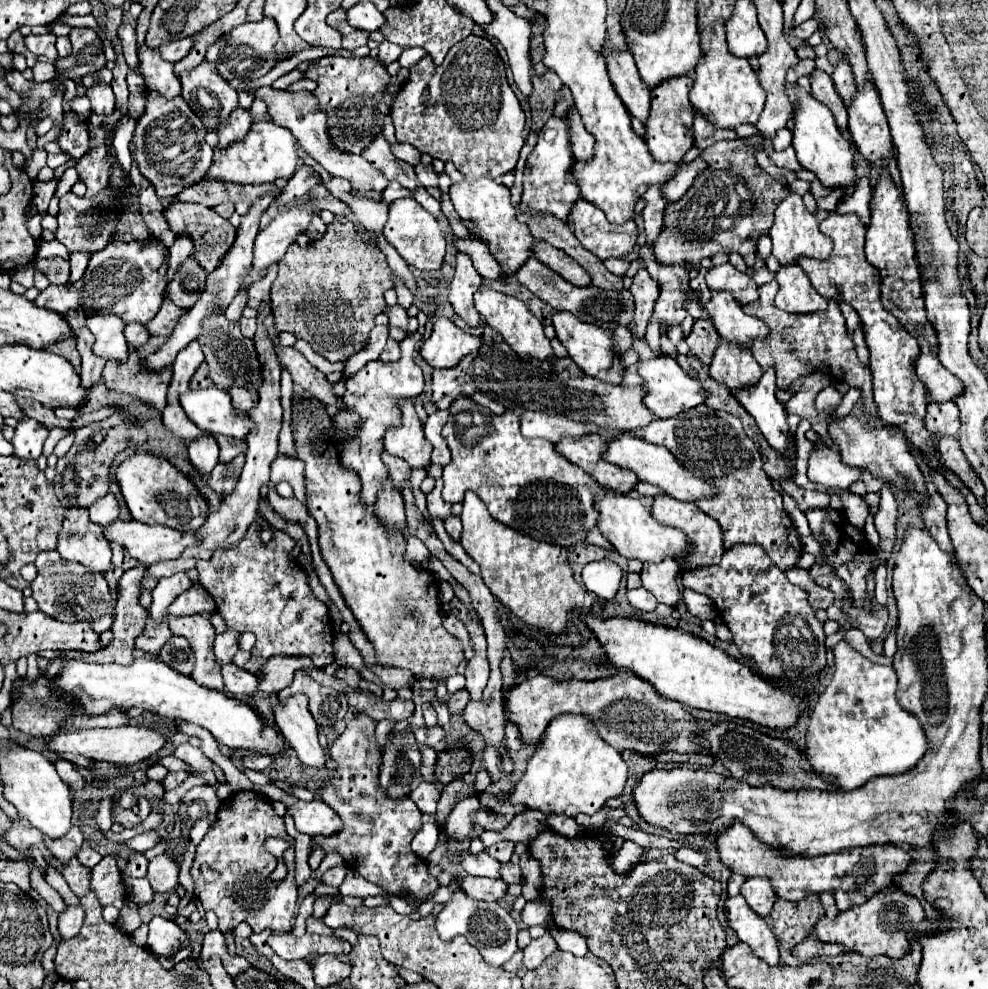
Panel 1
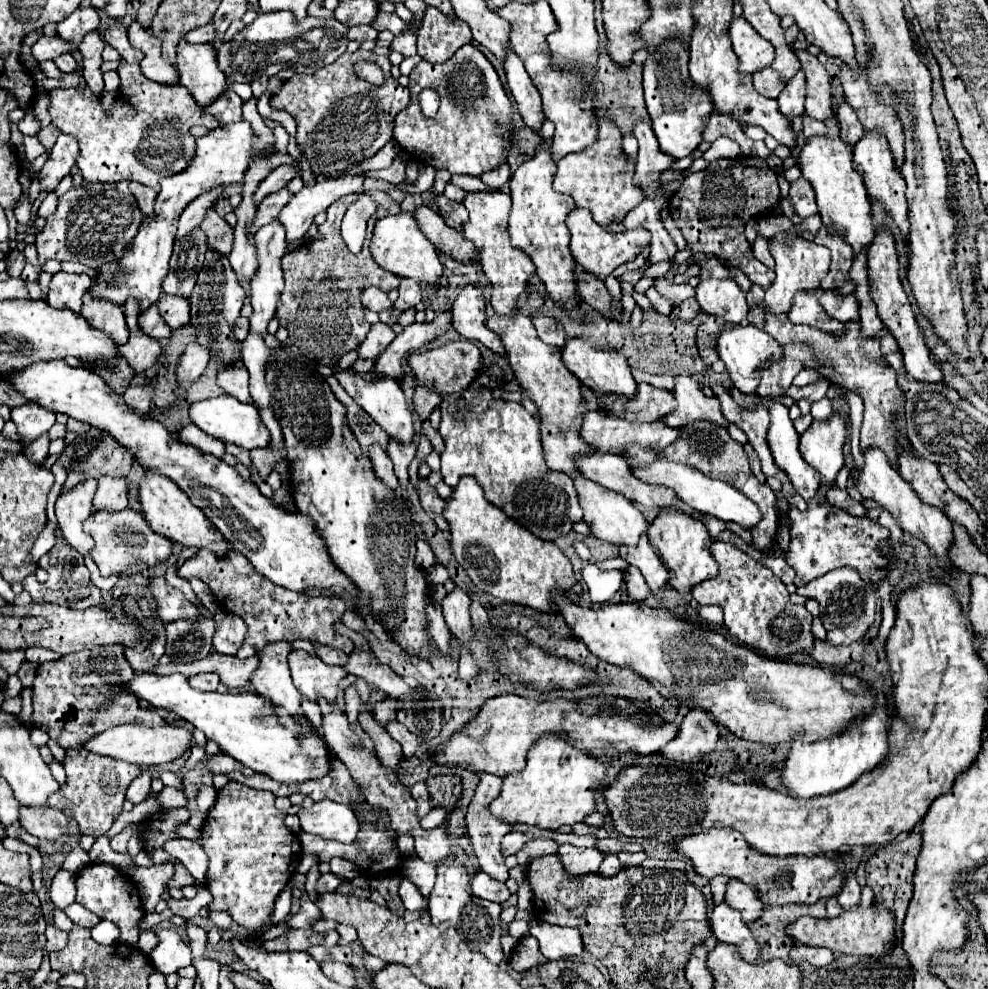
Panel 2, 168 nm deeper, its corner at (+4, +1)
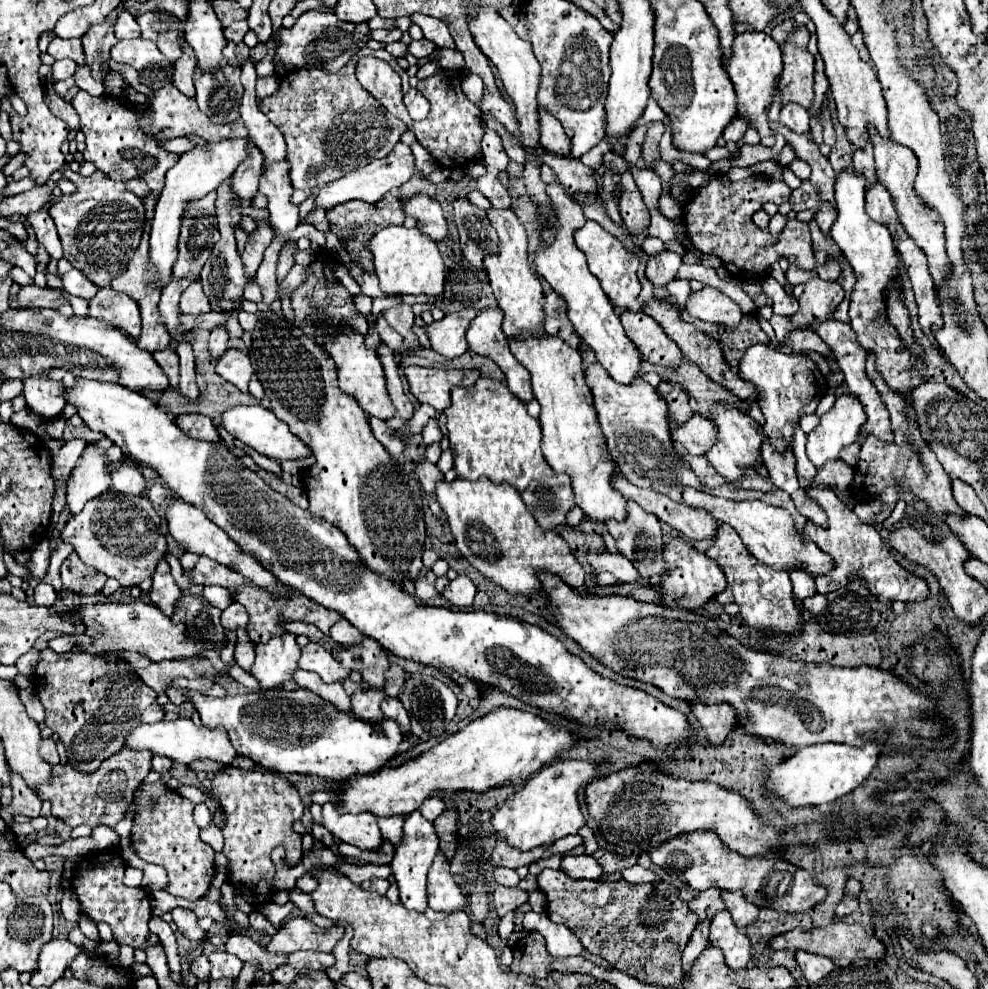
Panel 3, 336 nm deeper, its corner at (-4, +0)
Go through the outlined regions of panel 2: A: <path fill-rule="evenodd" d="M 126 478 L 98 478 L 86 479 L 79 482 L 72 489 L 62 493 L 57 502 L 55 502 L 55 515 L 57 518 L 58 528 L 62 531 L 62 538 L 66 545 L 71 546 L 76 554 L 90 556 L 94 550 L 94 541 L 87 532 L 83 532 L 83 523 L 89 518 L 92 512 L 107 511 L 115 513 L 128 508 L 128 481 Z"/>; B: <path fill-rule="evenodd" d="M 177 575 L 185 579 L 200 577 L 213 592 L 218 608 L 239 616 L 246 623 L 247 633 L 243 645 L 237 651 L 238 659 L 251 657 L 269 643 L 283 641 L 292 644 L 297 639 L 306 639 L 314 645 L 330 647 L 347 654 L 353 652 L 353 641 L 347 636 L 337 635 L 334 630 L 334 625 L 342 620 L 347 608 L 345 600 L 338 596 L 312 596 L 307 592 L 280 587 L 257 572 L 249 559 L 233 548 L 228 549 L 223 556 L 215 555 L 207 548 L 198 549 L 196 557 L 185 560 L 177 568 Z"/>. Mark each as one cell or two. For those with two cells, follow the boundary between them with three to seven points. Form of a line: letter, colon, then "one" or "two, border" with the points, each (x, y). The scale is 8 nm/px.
A: two, border (98, 479), (91, 500), (92, 511)
B: one

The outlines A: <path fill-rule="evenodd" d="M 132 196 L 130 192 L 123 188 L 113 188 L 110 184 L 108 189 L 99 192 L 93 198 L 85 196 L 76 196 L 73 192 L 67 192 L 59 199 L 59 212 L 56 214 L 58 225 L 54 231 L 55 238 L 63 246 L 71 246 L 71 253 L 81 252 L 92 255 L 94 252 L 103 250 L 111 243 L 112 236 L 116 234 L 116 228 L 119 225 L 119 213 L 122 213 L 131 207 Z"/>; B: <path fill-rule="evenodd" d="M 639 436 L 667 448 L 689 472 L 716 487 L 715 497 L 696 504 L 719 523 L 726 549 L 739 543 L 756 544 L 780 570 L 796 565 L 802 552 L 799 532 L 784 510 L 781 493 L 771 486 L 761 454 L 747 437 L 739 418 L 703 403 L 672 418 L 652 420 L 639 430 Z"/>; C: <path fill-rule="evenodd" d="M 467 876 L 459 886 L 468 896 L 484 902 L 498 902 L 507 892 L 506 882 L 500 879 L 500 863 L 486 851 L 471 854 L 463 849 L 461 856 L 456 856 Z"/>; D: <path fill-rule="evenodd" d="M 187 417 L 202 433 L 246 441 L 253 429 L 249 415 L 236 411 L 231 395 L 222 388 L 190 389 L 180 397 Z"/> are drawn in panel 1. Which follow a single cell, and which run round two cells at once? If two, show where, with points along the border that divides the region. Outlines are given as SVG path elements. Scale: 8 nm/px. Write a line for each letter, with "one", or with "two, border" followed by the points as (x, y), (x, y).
A: one
B: one
C: two, border (467, 875), (483, 876), (499, 877)
D: one

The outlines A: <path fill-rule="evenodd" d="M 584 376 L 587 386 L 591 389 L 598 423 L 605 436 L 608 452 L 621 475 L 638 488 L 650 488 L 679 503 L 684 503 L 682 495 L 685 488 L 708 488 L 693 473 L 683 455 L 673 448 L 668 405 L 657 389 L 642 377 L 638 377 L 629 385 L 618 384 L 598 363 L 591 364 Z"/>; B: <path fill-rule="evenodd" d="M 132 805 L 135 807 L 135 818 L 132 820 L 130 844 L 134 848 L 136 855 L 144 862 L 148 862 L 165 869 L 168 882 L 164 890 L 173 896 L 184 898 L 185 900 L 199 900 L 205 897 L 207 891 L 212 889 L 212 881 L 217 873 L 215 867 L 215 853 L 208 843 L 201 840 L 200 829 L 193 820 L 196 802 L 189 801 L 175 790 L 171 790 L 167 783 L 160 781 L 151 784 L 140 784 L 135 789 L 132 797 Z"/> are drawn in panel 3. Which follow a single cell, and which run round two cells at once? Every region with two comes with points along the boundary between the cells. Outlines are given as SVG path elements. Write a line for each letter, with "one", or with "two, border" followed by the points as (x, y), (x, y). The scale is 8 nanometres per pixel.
A: one
B: one

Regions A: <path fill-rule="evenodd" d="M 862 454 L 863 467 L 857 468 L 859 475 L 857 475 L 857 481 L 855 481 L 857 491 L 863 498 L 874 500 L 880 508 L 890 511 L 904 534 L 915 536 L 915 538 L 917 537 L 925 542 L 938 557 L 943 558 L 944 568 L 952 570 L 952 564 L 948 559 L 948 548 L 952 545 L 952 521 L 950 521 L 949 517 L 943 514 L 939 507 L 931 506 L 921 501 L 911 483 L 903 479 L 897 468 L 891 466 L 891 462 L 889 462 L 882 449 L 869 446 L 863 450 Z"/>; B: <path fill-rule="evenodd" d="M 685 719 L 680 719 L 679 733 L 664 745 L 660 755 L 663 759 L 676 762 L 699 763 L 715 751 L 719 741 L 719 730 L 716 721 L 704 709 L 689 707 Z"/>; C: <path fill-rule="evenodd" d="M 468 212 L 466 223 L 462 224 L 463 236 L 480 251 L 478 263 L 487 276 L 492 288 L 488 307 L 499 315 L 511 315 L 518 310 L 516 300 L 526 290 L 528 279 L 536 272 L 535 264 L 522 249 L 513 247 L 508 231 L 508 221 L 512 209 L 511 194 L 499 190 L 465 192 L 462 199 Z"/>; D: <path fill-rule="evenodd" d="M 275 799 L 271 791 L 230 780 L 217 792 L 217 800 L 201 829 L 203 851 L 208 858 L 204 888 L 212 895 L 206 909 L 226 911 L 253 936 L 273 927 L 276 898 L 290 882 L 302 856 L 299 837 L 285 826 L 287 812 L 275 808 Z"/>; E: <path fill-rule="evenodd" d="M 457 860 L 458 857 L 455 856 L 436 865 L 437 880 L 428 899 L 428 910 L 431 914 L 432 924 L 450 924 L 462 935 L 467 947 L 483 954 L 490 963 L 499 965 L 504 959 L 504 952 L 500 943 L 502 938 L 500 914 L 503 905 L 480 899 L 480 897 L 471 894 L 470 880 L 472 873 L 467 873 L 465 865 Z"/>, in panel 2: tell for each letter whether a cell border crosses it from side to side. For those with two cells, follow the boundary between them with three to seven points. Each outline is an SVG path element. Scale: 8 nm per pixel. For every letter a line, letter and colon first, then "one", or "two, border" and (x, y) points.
A: one
B: one
C: one
D: one
E: one

